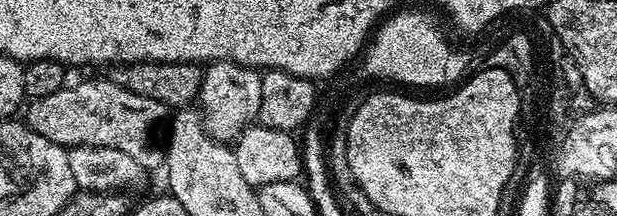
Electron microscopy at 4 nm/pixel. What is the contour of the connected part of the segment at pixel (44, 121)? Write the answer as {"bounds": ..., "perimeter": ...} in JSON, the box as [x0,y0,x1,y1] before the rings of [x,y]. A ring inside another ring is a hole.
{"bounds":[24,78,167,170],"perimeter":[[[101,78],[85,80],[74,88],[66,86],[28,106],[29,109],[24,109],[24,123],[35,130],[35,134],[43,134],[43,138],[55,142],[60,148],[110,147],[123,150],[146,170],[162,167],[163,152],[157,149],[156,144],[157,127],[161,119],[167,116],[167,109],[151,98],[143,98],[112,84],[107,78]]]}

